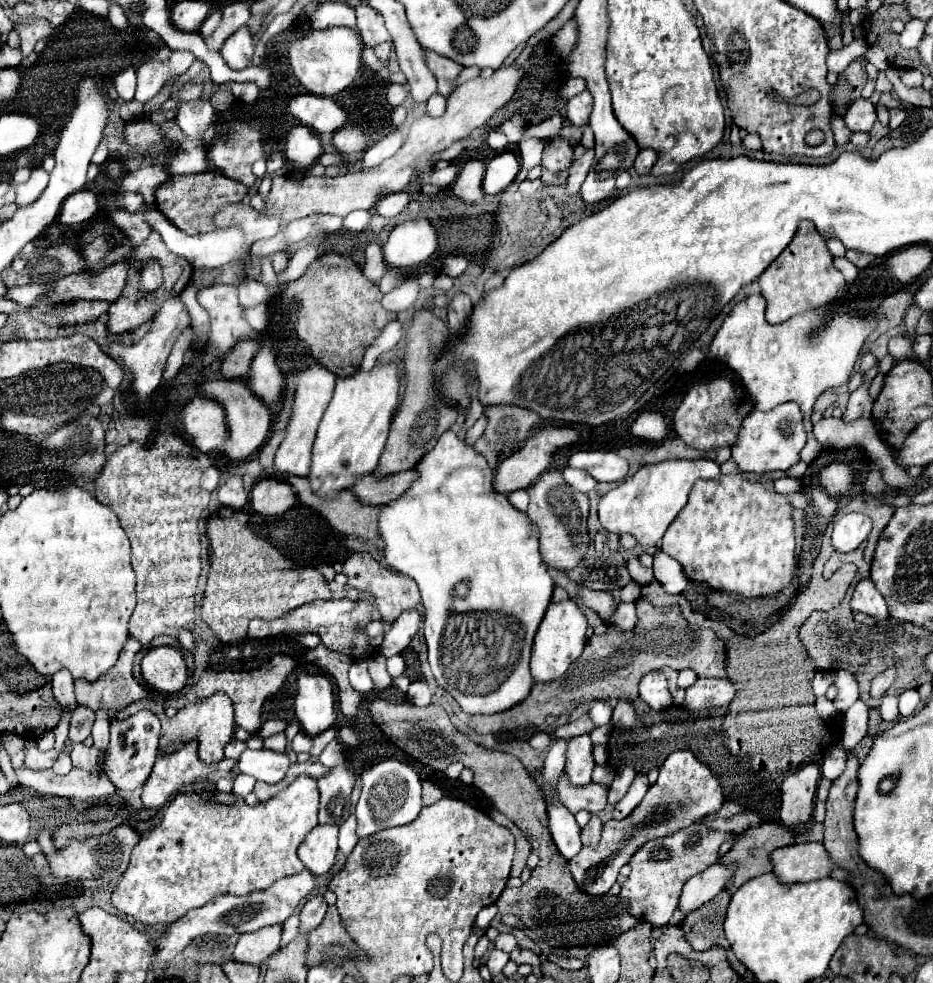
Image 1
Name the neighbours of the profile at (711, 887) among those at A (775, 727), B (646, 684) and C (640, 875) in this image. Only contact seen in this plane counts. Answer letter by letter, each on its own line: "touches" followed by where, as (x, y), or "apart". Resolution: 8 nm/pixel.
A: apart
B: apart
C: touches (690, 878)

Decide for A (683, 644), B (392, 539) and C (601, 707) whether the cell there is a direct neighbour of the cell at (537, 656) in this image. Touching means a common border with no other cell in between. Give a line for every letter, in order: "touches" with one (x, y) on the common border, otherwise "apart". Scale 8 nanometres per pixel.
A: touches (568, 669)
B: touches (533, 643)
C: apart

